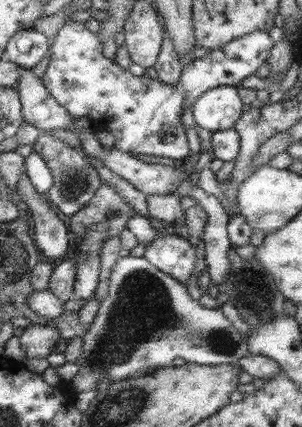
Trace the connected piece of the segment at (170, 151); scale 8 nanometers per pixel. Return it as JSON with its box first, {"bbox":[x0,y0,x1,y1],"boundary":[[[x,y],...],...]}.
{"bbox":[42,22,275,159],"boundary":[[[85,22],[65,23],[57,33],[52,43],[50,63],[42,77],[49,93],[67,108],[73,117],[88,117],[91,121],[104,122],[111,134],[115,137],[114,147],[123,153],[131,155],[153,155],[153,157],[165,157],[169,159],[183,159],[191,153],[189,139],[187,139],[187,127],[183,125],[183,105],[197,102],[203,93],[213,88],[224,85],[239,86],[243,79],[249,75],[255,75],[257,69],[263,63],[269,61],[271,52],[275,47],[268,31],[257,31],[245,35],[223,45],[222,48],[210,51],[207,57],[197,56],[190,65],[182,69],[179,81],[175,85],[162,83],[158,78],[151,79],[146,75],[133,75],[128,68],[117,65],[115,60],[107,59],[103,55],[103,42],[99,33],[92,33],[85,27]]]}

